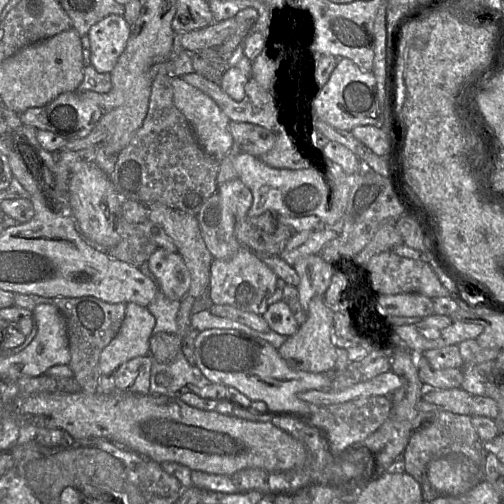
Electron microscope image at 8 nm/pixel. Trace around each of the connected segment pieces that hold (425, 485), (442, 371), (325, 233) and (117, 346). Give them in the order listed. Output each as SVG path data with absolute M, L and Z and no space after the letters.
M420 399L419 402L417 403L417 409L420 412L420 421L422 418L424 418L425 422L432 422L432 424L422 425L421 429L417 433L412 434L411 437L409 438L407 446L405 447L405 449L401 455L401 459L403 462L403 470L406 473L408 473L410 476L412 476L419 483L424 501L431 501L439 496L460 496L462 494L465 494L467 491L472 489L480 481L483 480L485 443L481 441L481 439L479 438L479 436L473 426L472 417L469 415L455 414L455 413L445 411L445 410L438 410L438 408L436 407L435 404L429 403L422 399Z
M422 354L416 355L416 361L419 378L427 389L443 390L461 387L463 382L461 368L434 367Z
M332 228L323 230L297 232L279 255L288 264L294 265L300 258L308 255L319 255L324 245L336 238Z
M126 303L126 315L116 336L100 355L101 374L115 372L126 361L150 353L150 338L156 319L148 307Z

